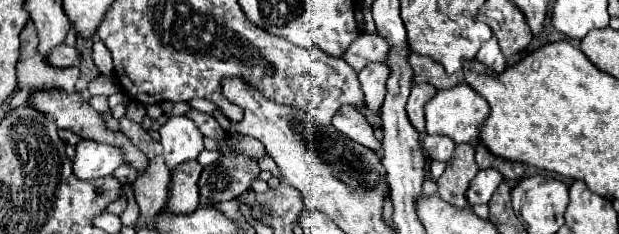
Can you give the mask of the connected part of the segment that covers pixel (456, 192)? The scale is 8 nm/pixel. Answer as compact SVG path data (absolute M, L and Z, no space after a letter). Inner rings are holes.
M458 144L454 150L452 162L446 166L444 174L436 180L438 194L452 206L466 208L466 190L472 178L478 174L478 164L474 160L474 146L472 144Z

